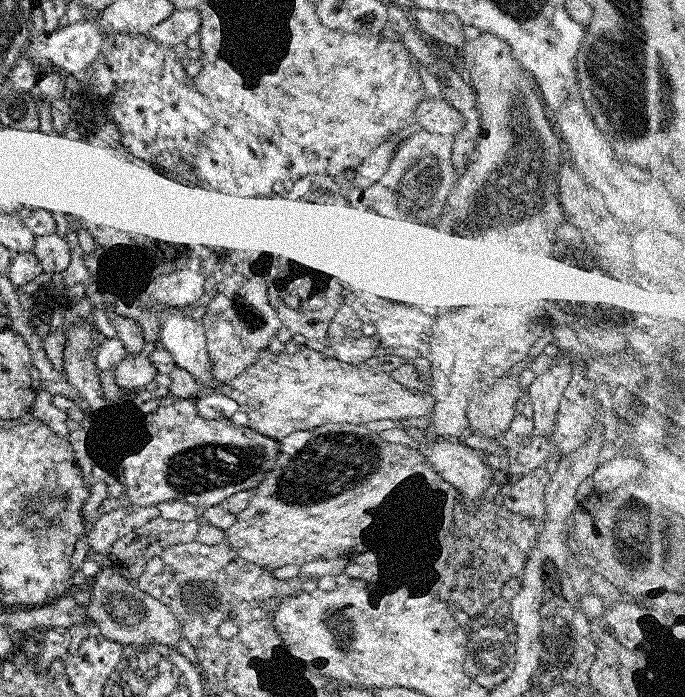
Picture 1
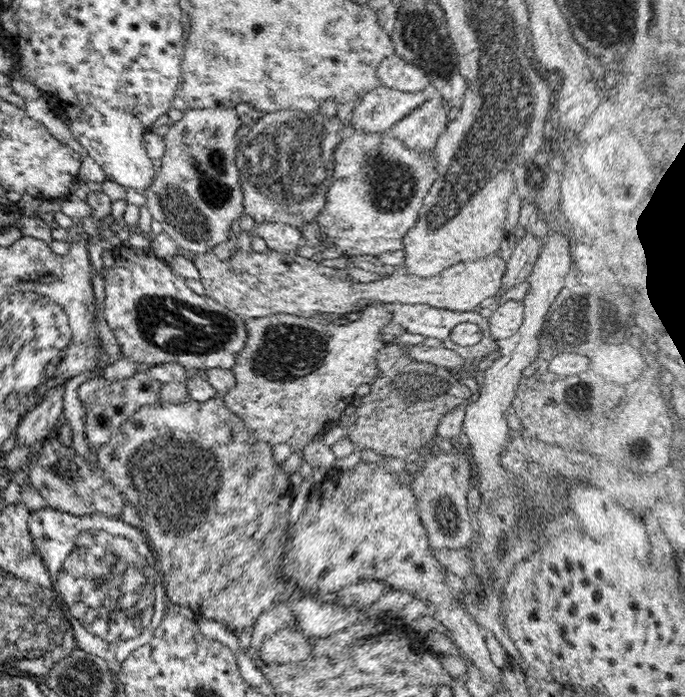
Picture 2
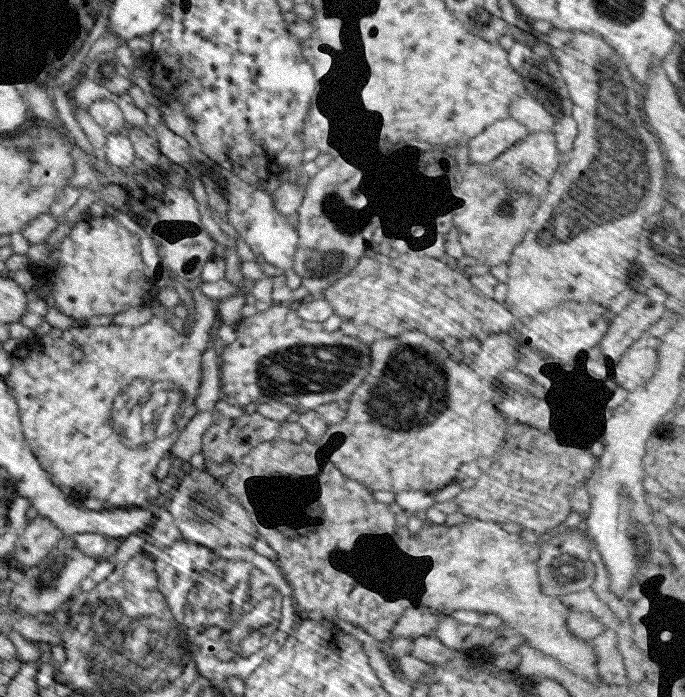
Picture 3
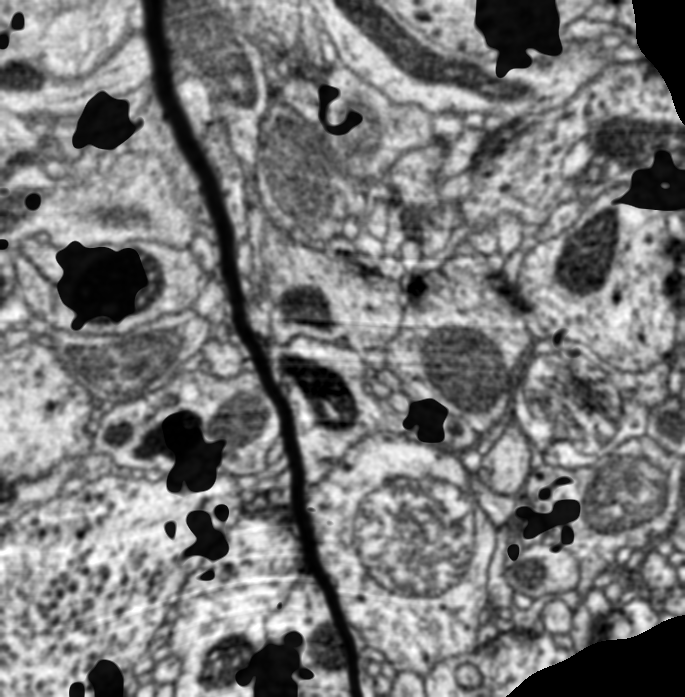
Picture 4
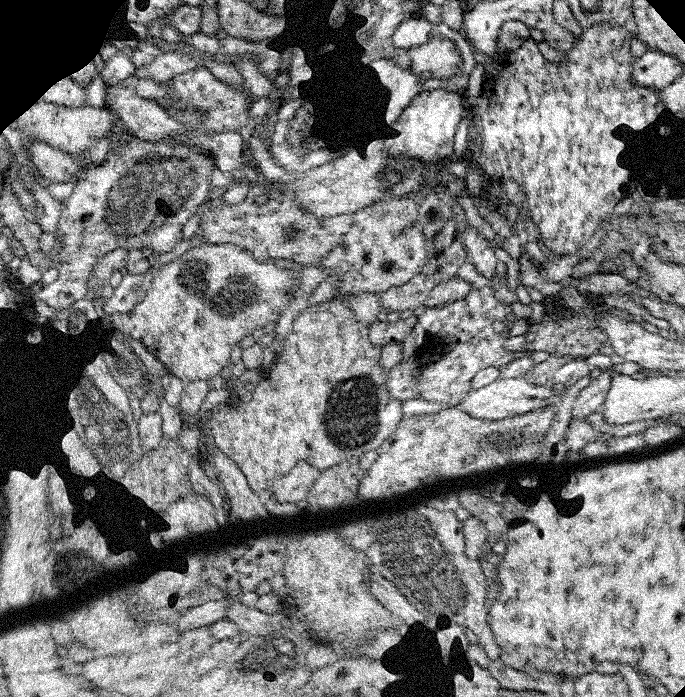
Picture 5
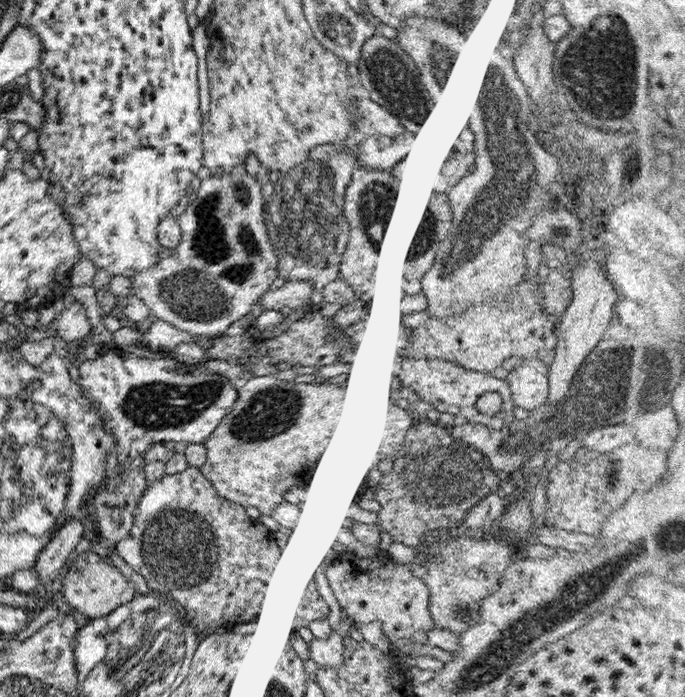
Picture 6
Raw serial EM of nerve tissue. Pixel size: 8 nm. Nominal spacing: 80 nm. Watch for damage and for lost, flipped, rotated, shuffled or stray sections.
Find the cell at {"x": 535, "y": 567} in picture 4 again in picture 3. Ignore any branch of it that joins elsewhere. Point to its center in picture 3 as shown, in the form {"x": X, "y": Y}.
{"x": 44, "y": 587}

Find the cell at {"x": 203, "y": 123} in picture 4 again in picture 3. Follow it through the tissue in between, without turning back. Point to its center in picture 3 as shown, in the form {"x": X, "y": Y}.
{"x": 633, "y": 370}

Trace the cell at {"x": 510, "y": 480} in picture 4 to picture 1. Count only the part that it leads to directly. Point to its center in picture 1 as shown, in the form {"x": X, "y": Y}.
{"x": 118, "y": 609}

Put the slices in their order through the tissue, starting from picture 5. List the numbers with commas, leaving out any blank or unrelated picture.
5, 1, 3, 2, 6, 4

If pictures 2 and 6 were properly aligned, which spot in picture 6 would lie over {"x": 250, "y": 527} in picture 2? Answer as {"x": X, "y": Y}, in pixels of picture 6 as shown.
{"x": 253, "y": 557}

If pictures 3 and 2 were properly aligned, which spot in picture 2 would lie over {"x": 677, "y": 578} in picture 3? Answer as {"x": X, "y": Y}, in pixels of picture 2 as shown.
{"x": 548, "y": 550}

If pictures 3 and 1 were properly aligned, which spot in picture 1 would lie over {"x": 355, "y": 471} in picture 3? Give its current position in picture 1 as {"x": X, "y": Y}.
{"x": 261, "y": 553}

